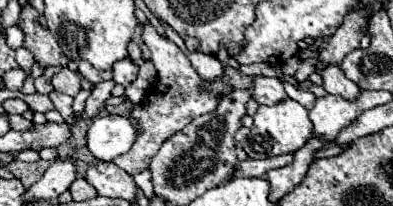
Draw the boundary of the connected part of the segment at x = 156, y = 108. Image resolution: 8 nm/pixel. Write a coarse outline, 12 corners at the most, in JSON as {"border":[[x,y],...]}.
{"border":[[150,21],[142,39],[158,71],[132,117],[142,129],[112,161],[144,171],[160,145],[214,111],[224,79],[202,81]]}

